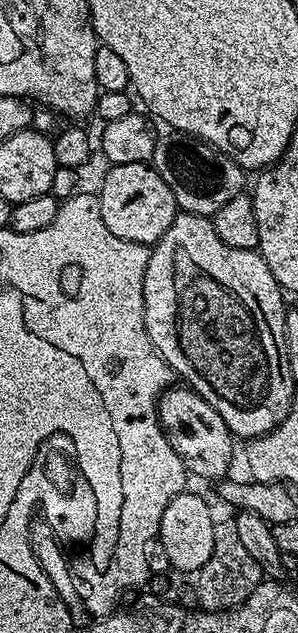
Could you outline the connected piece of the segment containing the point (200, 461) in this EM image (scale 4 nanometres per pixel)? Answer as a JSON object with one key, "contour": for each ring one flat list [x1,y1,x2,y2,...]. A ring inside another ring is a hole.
{"contour":[[187,385,176,386,169,386,156,407,165,437,195,478,197,475,200,479,212,479,211,481,224,479,229,474,228,466,232,463,232,430,228,428,226,421,222,421,222,417,218,417,214,405,206,405,197,391]]}

